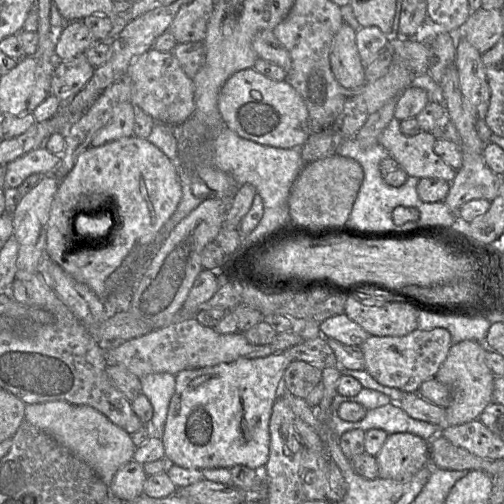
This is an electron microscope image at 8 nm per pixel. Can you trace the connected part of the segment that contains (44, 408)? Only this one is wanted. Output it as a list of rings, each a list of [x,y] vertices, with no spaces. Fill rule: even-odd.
[[[66,401],[29,404],[26,405],[24,419],[52,435],[63,447],[92,467],[107,486],[120,467],[133,459],[136,450],[131,434],[88,405]]]

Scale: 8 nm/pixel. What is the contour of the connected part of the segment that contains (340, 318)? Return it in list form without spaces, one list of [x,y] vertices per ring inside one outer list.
[[[344,313],[325,319],[319,324],[319,329],[325,338],[333,338],[350,346],[361,346],[370,336]]]

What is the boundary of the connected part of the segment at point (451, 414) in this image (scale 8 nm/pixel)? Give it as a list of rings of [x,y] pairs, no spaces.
[[[473,340],[452,344],[445,361],[435,375],[435,379],[451,391],[451,402],[445,408],[446,427],[465,424],[478,419],[492,400],[495,375],[485,363],[486,346]]]

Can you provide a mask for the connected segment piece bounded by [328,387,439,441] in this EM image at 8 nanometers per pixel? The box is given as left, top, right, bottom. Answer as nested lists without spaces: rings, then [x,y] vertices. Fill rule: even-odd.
[[[364,387],[355,396],[343,396],[337,394],[333,398],[330,407],[328,427],[337,437],[340,437],[344,432],[352,429],[361,429],[363,431],[367,431],[369,429],[382,429],[388,434],[411,433],[423,438],[426,441],[432,440],[439,434],[439,428],[436,425],[410,417],[402,408],[399,407],[398,404],[391,402],[388,395]],[[347,401],[357,402],[365,407],[368,410],[365,417],[356,422],[341,419],[337,413],[337,409],[342,402]]]

